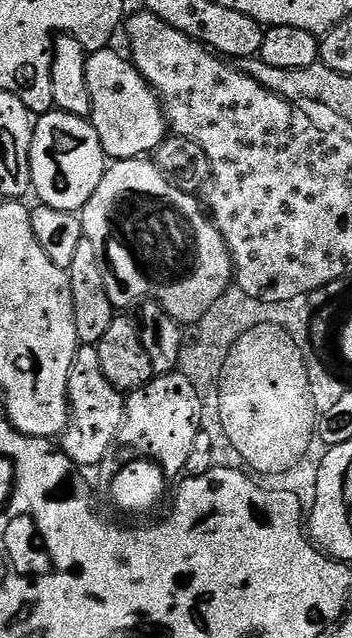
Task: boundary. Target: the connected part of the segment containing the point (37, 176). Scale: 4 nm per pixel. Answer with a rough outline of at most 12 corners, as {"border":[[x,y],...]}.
{"border":[[88,118],[35,121],[34,196],[79,213],[109,158]]}

